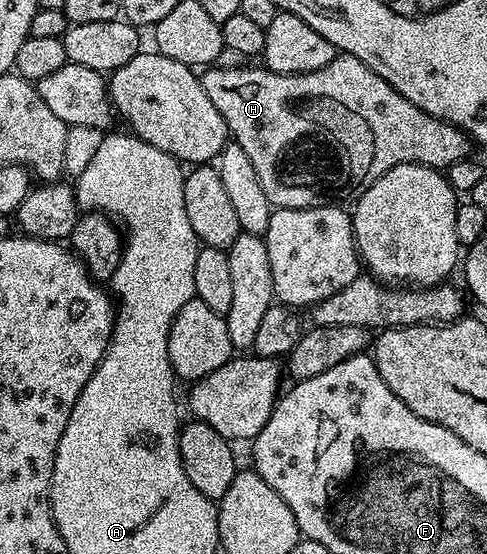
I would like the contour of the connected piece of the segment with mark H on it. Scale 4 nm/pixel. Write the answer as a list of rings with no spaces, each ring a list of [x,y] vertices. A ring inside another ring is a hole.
[[[337,53],[336,58],[330,60],[330,64],[326,64],[326,68],[318,68],[314,72],[305,74],[279,74],[260,64],[257,66],[249,64],[238,68],[213,65],[199,75],[199,80],[206,96],[210,96],[211,102],[214,103],[214,108],[218,108],[218,112],[222,112],[222,120],[226,120],[229,135],[245,150],[246,156],[250,156],[250,161],[254,163],[254,172],[258,172],[258,184],[262,184],[262,192],[266,192],[266,196],[277,210],[344,204],[347,203],[347,198],[352,200],[362,192],[366,192],[366,188],[370,188],[370,184],[374,184],[374,180],[378,180],[378,176],[382,176],[398,164],[422,164],[444,172],[447,171],[450,164],[467,158],[470,154],[468,151],[470,139],[464,131],[459,130],[456,126],[451,126],[448,122],[443,122],[441,118],[430,116],[422,107],[410,104],[410,100],[406,100],[406,96],[402,96],[394,87],[386,84],[386,80],[382,80],[382,76],[378,76],[378,72],[366,68],[366,64],[362,64],[362,60],[349,54]]]

